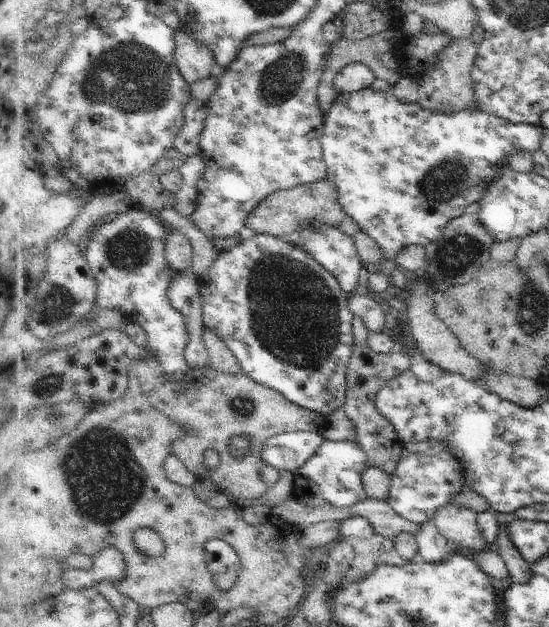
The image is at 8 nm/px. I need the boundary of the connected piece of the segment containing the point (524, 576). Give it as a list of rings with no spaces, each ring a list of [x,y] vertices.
[[[501,524],[498,529],[498,540],[495,551],[502,557],[506,563],[511,583],[527,583],[532,580],[533,570],[531,566],[522,558],[519,548],[509,537],[507,524]]]

